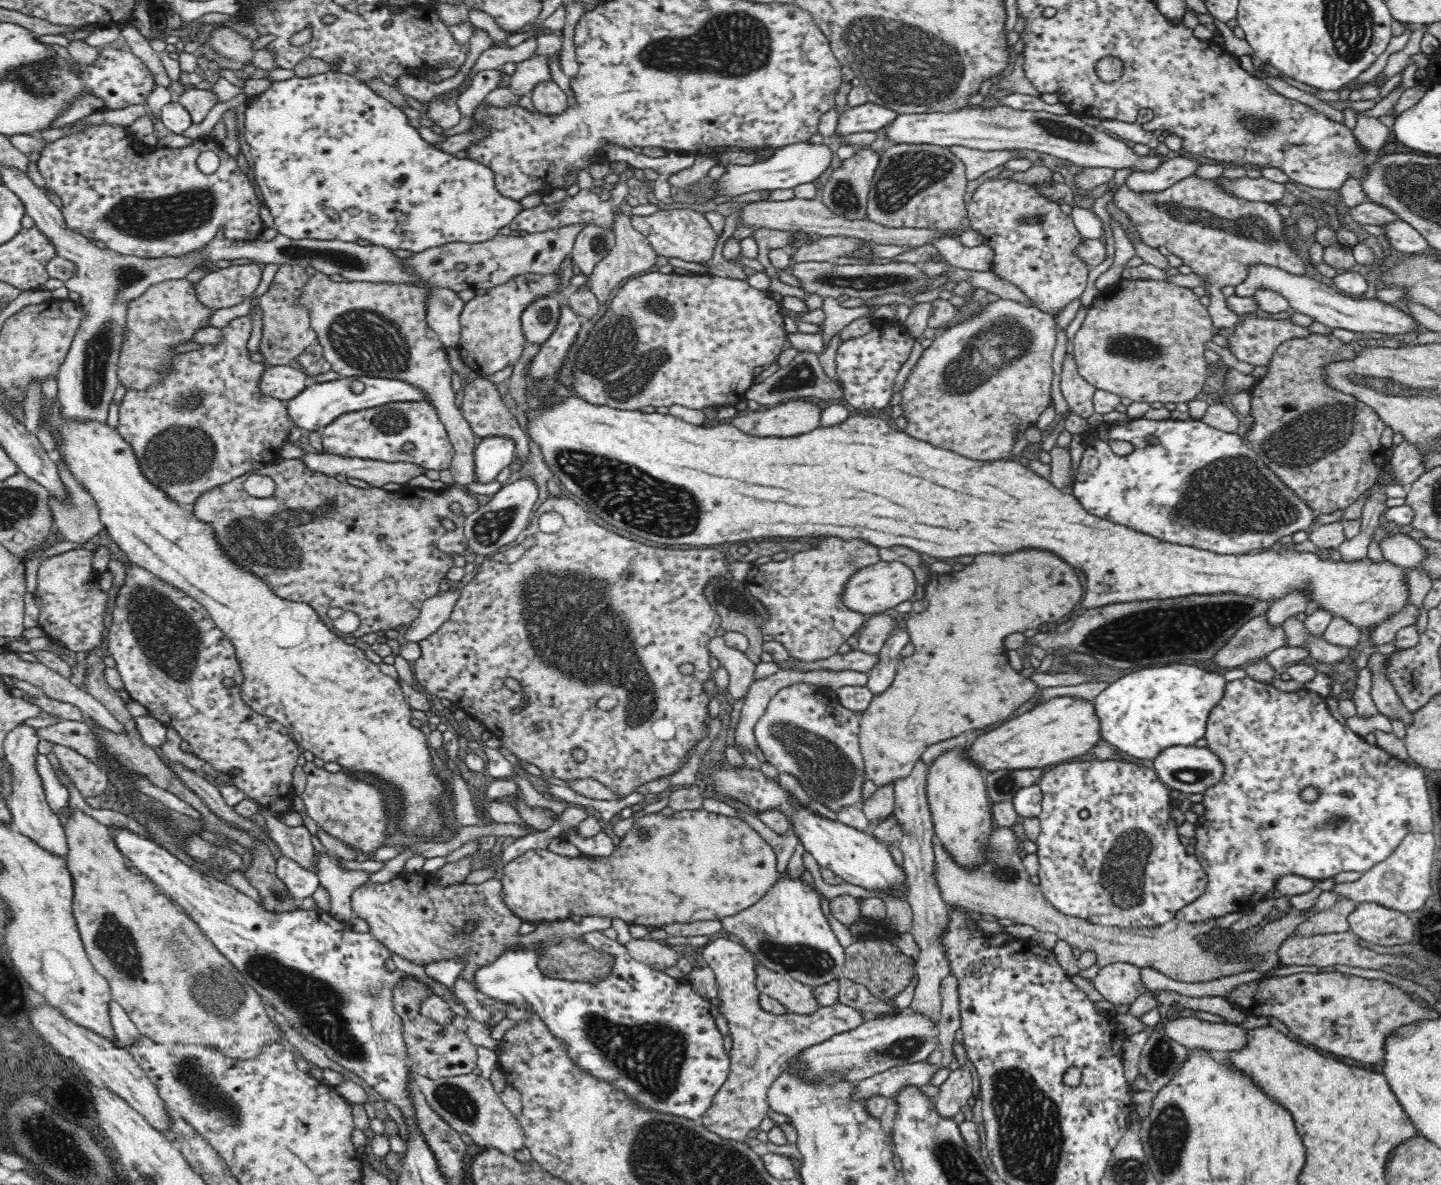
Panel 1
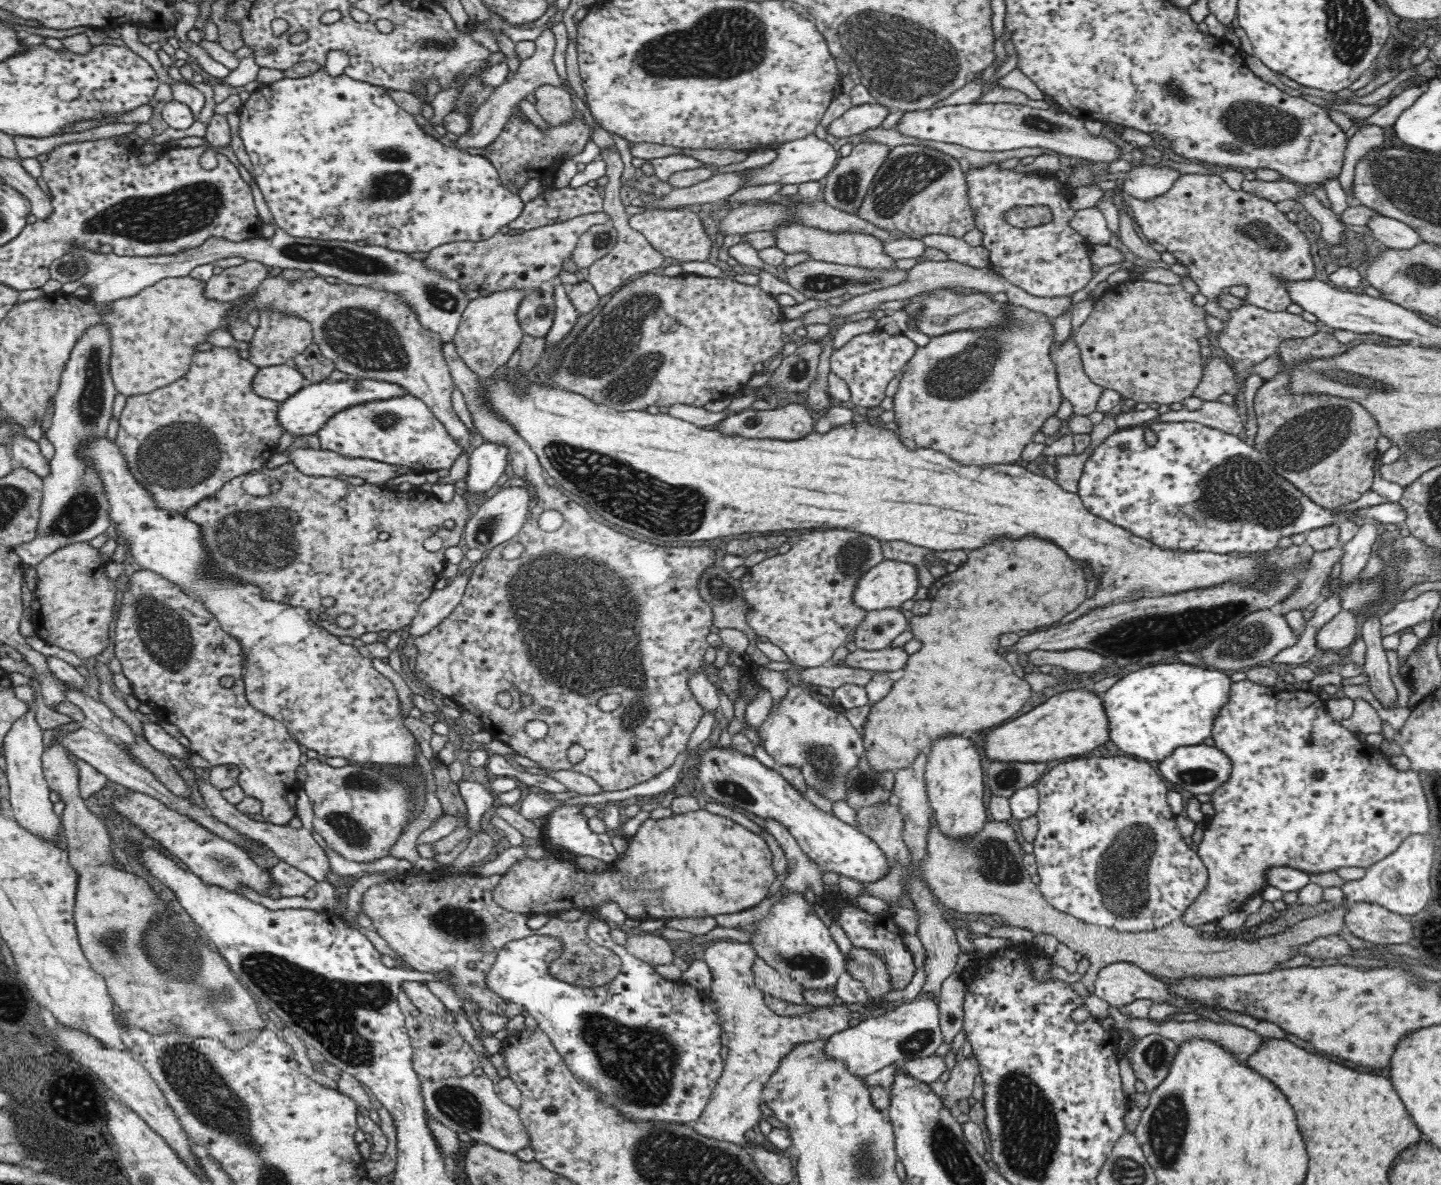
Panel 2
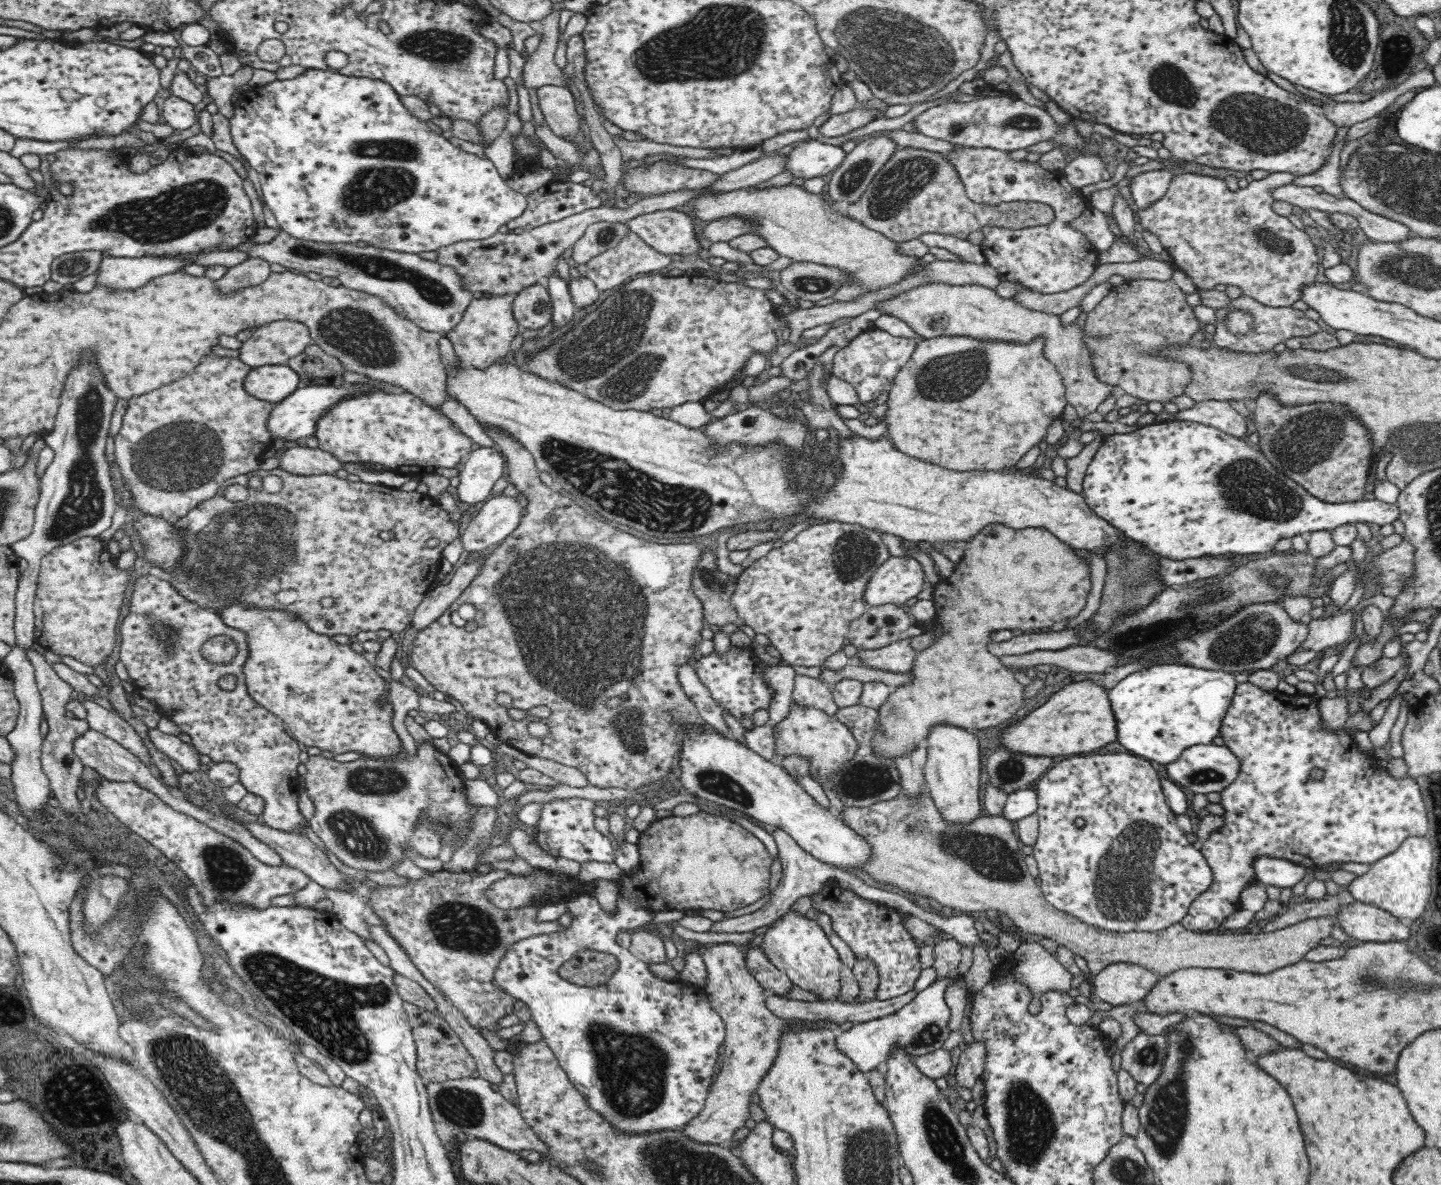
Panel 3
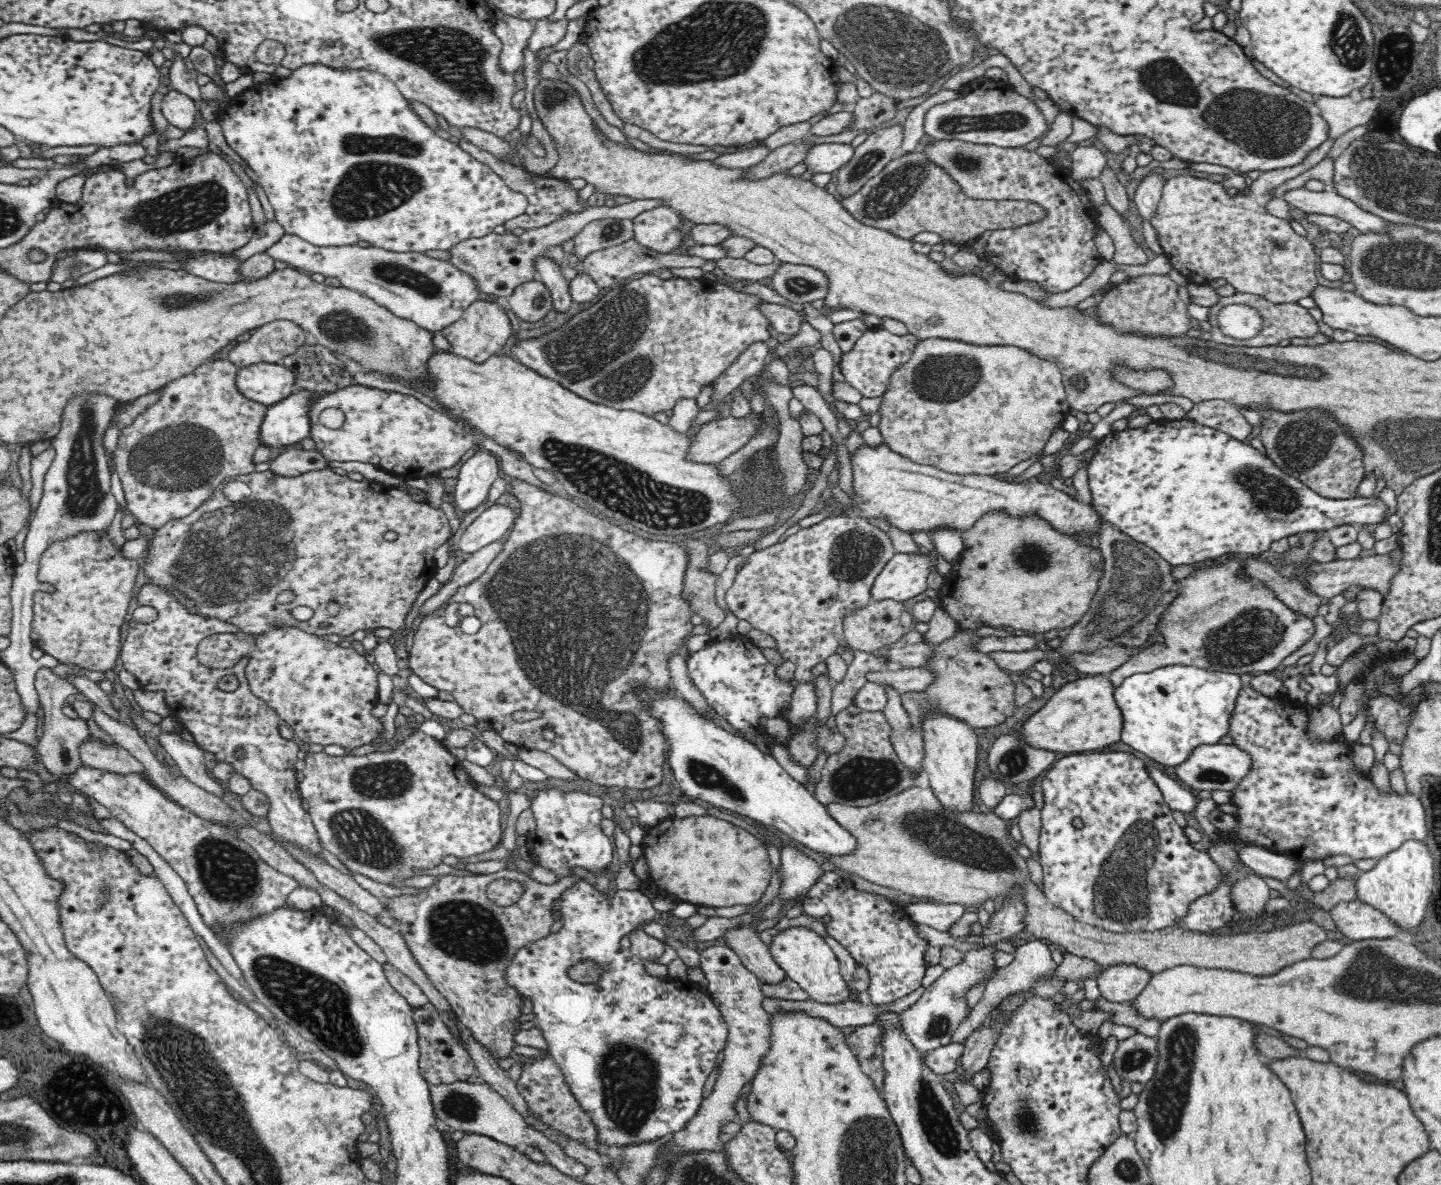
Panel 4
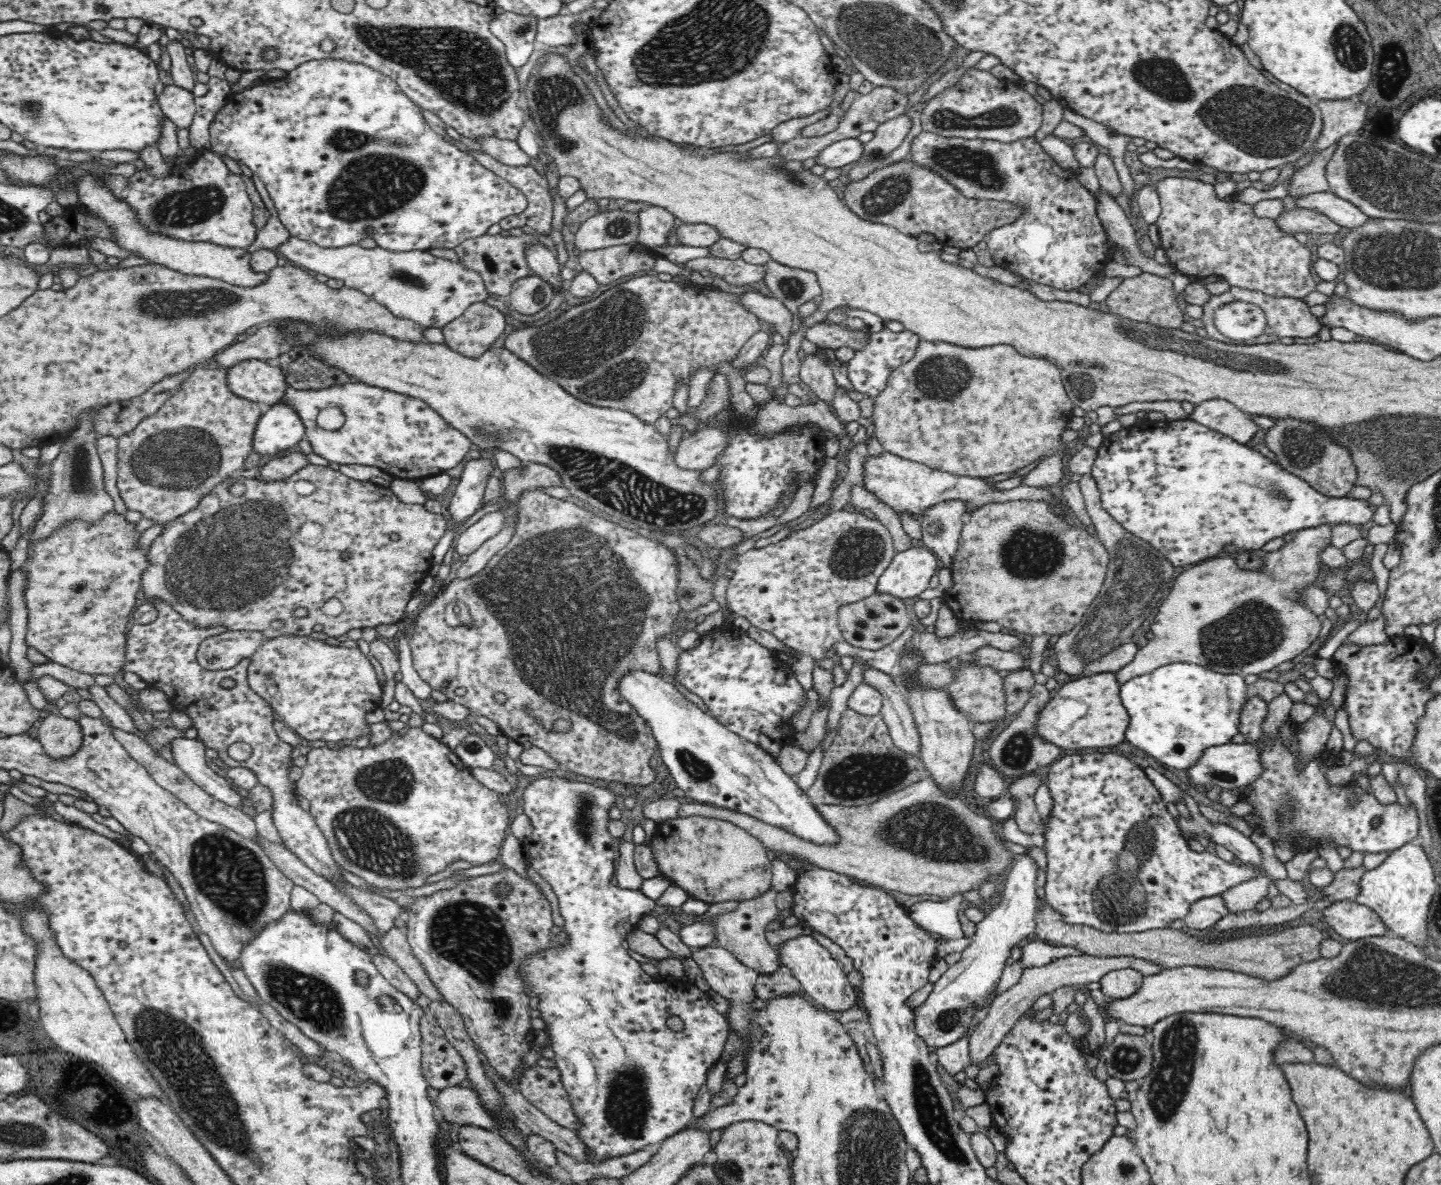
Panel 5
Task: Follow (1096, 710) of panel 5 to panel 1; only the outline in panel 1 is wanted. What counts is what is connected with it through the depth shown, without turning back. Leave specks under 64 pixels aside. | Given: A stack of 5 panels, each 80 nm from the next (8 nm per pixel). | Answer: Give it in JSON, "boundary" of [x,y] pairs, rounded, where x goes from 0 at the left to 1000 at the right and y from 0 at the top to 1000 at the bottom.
{"boundary":[[[731,587],[729,591],[721,593],[713,601],[702,608],[697,608],[693,614],[677,623],[677,626],[671,629],[671,638],[678,643],[681,648],[684,648],[687,652],[689,650],[705,650],[709,648],[724,648],[729,645],[735,646],[738,641],[747,640],[754,636],[759,631],[763,624],[763,606],[759,601],[759,592],[746,587]]]}

